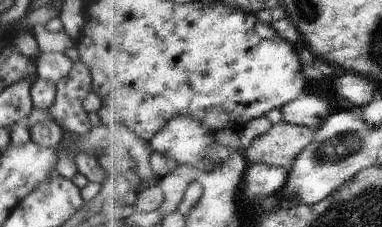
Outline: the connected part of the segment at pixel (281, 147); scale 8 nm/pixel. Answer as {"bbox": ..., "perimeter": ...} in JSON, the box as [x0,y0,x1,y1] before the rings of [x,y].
{"bbox":[246,121,317,168],"perimeter":[[[282,121],[279,124],[275,124],[268,133],[261,135],[254,141],[252,147],[246,150],[247,159],[251,166],[262,161],[264,163],[292,168],[293,163],[297,162],[301,153],[315,140],[314,136],[317,131],[317,129],[310,126],[301,126]]]}

